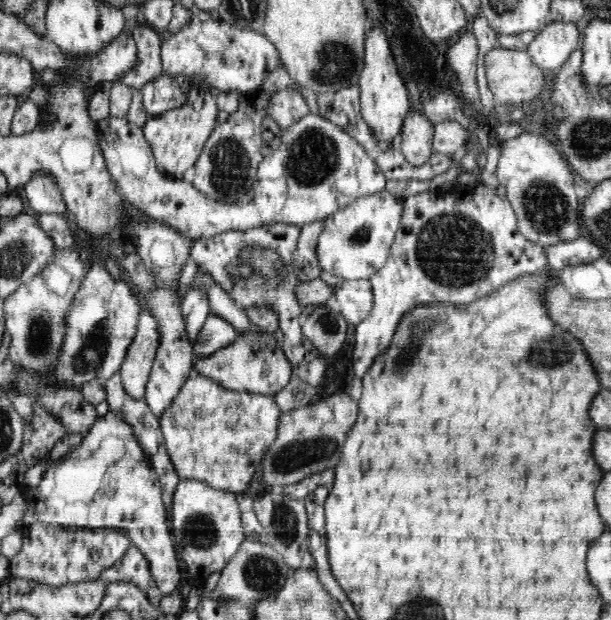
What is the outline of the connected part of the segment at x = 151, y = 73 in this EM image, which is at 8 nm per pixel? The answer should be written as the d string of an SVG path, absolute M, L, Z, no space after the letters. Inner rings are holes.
M136 23L132 28L132 36L139 51L139 61L135 69L117 81L140 89L145 82L151 82L163 73L160 58L162 35L147 24Z

